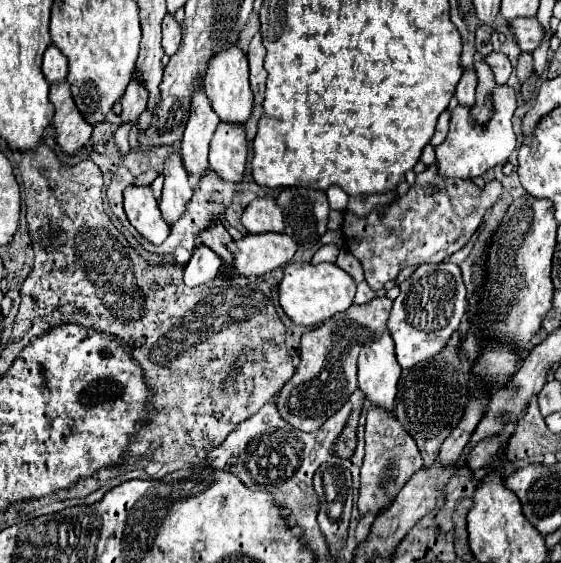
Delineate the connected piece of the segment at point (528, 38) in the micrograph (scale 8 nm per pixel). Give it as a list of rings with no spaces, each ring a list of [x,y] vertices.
[[[517,17],[513,21],[507,21],[507,27],[521,51],[533,53],[543,39],[543,29],[535,17]]]

